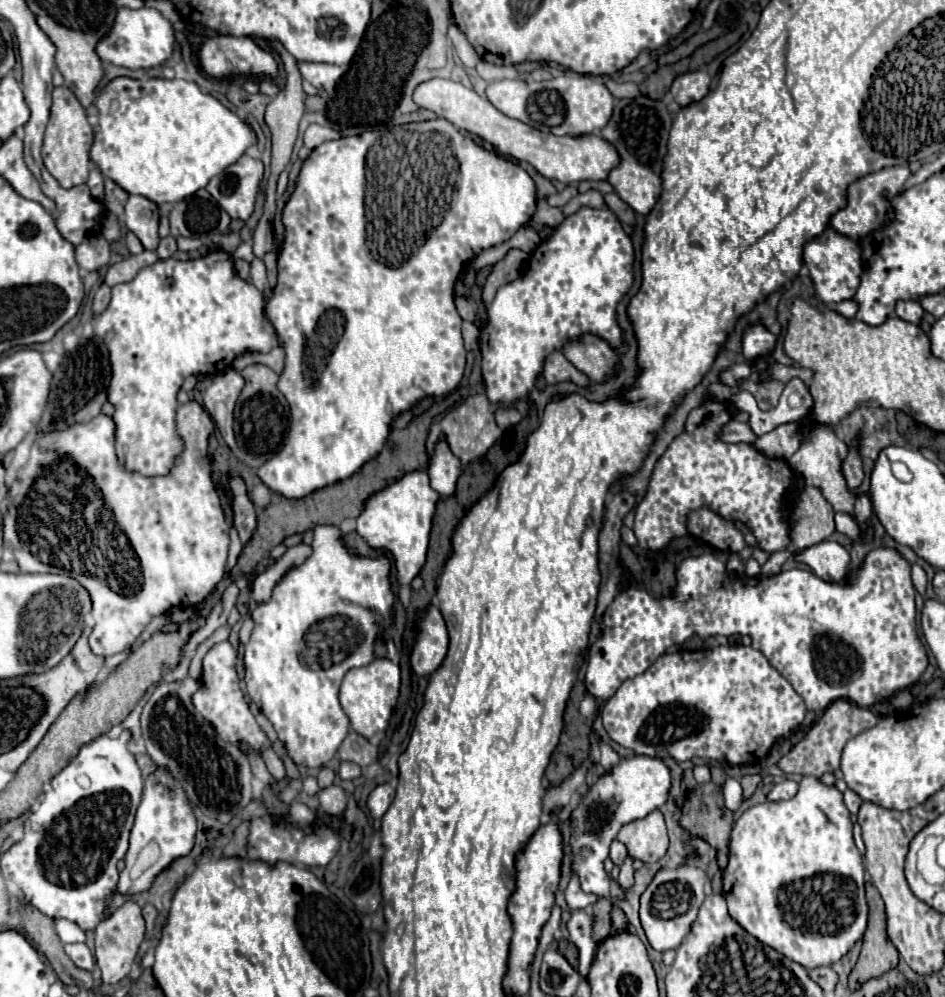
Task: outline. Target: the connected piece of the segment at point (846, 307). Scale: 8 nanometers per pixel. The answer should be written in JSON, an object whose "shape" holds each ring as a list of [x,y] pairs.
{"shape":[[[844,300],[844,302],[836,304],[834,310],[836,310],[838,314],[842,314],[844,318],[854,318],[854,314],[856,314],[856,302],[854,302],[854,300]]]}

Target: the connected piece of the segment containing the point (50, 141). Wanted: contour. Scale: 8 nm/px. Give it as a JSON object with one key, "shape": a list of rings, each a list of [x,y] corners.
{"shape":[[[66,86],[54,88],[52,92],[52,108],[50,108],[50,120],[44,134],[42,144],[42,158],[48,172],[60,182],[62,188],[72,188],[78,184],[86,184],[88,172],[90,172],[90,148],[94,142],[94,132],[88,124],[86,112],[74,92]]]}

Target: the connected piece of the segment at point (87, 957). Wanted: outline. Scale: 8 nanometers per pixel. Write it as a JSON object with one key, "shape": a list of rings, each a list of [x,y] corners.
{"shape":[[[66,944],[64,946],[64,952],[74,962],[76,968],[86,970],[86,972],[92,972],[94,970],[94,958],[92,958],[92,952],[88,950],[86,944]]]}

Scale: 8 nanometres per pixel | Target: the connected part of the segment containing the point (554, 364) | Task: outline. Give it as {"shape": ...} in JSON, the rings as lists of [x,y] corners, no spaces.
{"shape":[[[556,352],[556,354],[550,354],[548,356],[548,362],[544,366],[544,378],[548,384],[560,384],[560,382],[574,382],[576,386],[584,388],[584,390],[590,390],[590,380],[580,372],[576,370],[566,358],[562,352]]]}

